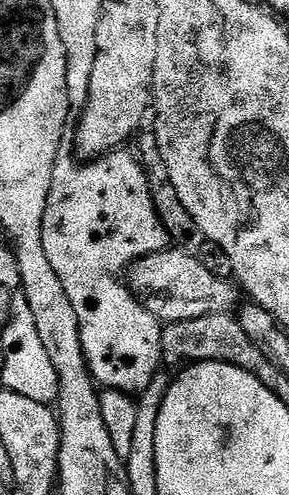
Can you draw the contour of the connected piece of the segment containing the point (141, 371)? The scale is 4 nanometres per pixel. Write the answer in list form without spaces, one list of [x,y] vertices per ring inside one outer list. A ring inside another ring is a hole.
[[[119,148],[102,158],[83,162],[73,157],[70,159],[66,152],[59,153],[50,181],[42,239],[52,269],[56,276],[60,276],[60,284],[64,286],[64,292],[68,292],[68,300],[72,300],[72,308],[76,308],[76,320],[80,320],[80,340],[86,362],[90,365],[90,375],[99,387],[134,396],[152,384],[163,365],[163,323],[146,310],[134,297],[129,285],[117,278],[117,274],[121,270],[122,273],[129,271],[130,265],[144,256],[167,249],[171,241],[154,207],[141,161],[128,151]]]

